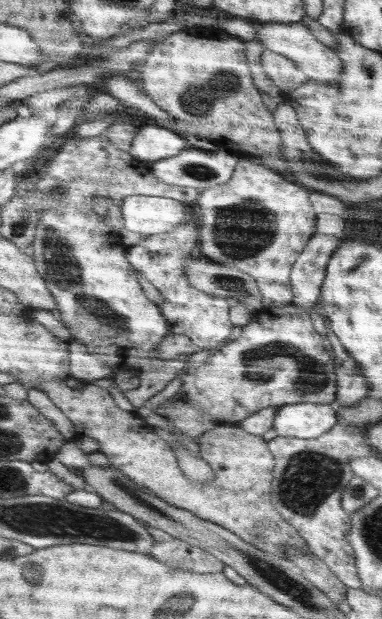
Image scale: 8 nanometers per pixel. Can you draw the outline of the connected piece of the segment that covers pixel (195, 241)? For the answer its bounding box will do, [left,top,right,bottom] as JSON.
[127,211,234,368]

